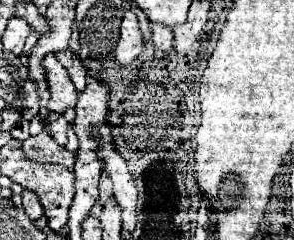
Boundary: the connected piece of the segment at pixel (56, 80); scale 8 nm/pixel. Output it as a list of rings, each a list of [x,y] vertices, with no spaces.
[[[53,54],[45,56],[43,66],[47,68],[47,82],[49,82],[49,92],[51,92],[51,100],[47,108],[51,112],[63,114],[67,108],[73,108],[77,104],[77,90],[71,84],[67,70],[59,64],[59,60]]]

